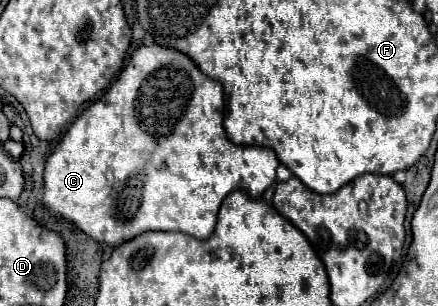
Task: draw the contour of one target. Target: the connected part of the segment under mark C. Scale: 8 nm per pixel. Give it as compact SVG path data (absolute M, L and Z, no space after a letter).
M157 44L151 46L141 46L133 52L129 64L125 70L119 74L117 82L109 86L109 90L103 94L103 98L95 100L67 130L63 140L57 144L55 152L47 158L45 162L45 172L43 172L43 204L63 216L65 220L73 222L81 232L85 232L89 238L107 244L107 246L121 246L123 242L129 242L145 232L151 230L173 230L173 232L185 232L189 236L195 236L199 240L207 240L213 234L215 222L217 222L217 212L223 202L223 198L229 192L243 190L251 198L259 198L273 182L275 182L275 170L279 166L277 156L269 148L257 148L257 146L237 146L227 140L225 130L223 130L223 88L219 82L209 80L201 70L181 52L171 50L171 48L161 48Z

